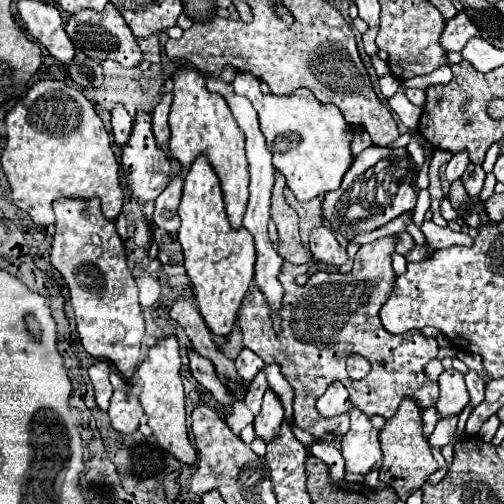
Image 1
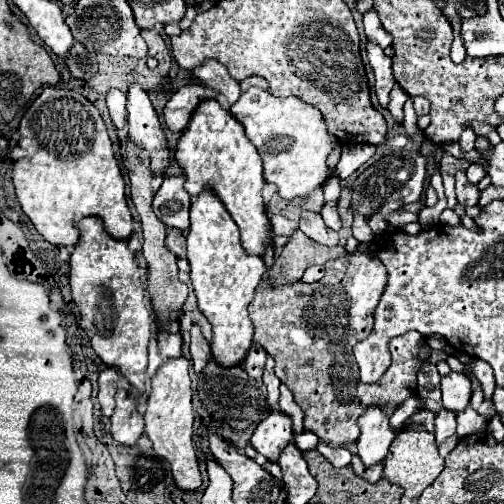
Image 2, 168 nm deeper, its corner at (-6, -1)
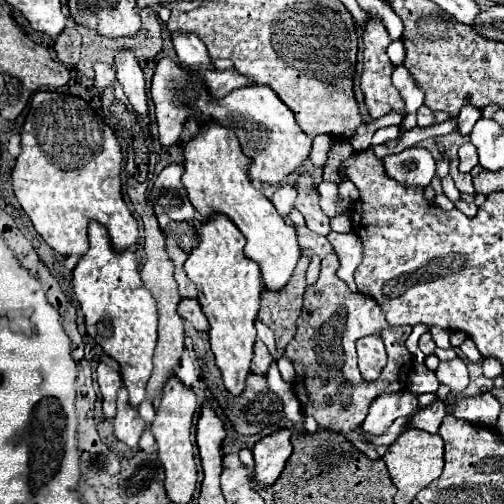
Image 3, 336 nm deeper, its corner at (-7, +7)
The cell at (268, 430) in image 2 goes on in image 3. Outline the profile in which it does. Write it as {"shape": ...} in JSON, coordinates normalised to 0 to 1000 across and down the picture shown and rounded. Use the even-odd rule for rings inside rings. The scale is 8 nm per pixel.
{"shape":[[[554,853],[546,865],[522,869],[506,889],[502,889],[502,909],[506,909],[506,960],[514,968],[538,964],[550,948],[554,937],[562,933],[562,921],[569,917],[569,905],[577,905],[577,865],[573,853]]]}

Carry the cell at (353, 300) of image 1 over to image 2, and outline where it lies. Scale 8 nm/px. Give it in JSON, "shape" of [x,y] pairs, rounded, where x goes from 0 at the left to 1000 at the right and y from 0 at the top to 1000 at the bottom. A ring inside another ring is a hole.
{"shape":[[[687,504],[679,512],[647,520],[643,528],[647,528],[643,552],[623,563],[591,556],[579,563],[540,567],[532,552],[520,552],[520,560],[508,571],[504,595],[492,607],[492,623],[504,647],[504,683],[520,687],[544,710],[548,746],[579,774],[587,802],[603,817],[603,853],[623,857],[639,877],[651,877],[659,885],[679,885],[679,881],[702,881],[710,873],[714,857],[706,833],[730,806],[754,806],[758,817],[766,817],[766,825],[778,825],[806,790],[817,786],[833,790],[825,774],[825,742],[833,726],[849,718],[857,690],[849,687],[845,671],[827,657],[808,659],[794,669],[794,675],[780,673],[774,679],[774,702],[778,702],[774,730],[762,738],[754,758],[718,762],[710,754],[706,718],[698,718],[698,687],[730,671],[742,651],[742,615],[766,571],[770,536],[754,520],[754,512],[742,512],[734,504]]]}

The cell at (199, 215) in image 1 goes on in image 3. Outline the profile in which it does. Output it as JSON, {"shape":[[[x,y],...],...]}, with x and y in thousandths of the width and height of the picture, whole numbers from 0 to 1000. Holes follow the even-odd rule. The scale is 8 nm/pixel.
{"shape":[[[423,429],[395,452],[395,488],[379,496],[367,540],[395,575],[395,603],[415,635],[415,683],[427,702],[427,718],[442,742],[446,770],[474,786],[486,774],[486,750],[498,742],[498,710],[506,683],[506,631],[514,615],[514,591],[522,575],[522,556],[514,548],[514,528],[490,516],[482,504],[486,468],[454,444],[442,429]]]}

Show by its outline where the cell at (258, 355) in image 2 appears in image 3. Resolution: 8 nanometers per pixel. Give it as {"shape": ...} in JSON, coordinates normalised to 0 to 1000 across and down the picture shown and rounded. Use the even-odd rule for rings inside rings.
{"shape":[[[510,675],[510,679],[506,679],[506,706],[502,706],[498,730],[502,730],[502,738],[510,738],[510,742],[526,742],[530,730],[534,730],[534,722],[538,722],[538,702],[534,702],[530,687],[526,687],[518,675]]]}

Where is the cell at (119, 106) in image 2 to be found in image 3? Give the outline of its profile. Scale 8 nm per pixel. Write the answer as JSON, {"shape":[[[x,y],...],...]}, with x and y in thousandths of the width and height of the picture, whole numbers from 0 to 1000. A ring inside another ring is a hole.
{"shape":[[[188,123],[185,131],[188,131],[188,135],[185,135],[185,139],[188,139],[185,171],[188,171],[196,183],[204,183],[216,167],[228,163],[228,135],[216,131],[216,127],[204,127],[204,123]]]}

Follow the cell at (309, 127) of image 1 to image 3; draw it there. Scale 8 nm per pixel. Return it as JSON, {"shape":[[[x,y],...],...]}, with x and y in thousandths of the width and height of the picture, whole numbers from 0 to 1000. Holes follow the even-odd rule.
{"shape":[[[315,115],[300,159],[300,198],[308,202],[319,290],[351,286],[367,242],[383,230],[395,234],[395,246],[438,246],[466,258],[482,306],[498,313],[490,341],[506,361],[554,365],[589,333],[597,333],[597,321],[613,310],[617,274],[597,262],[597,254],[585,246],[585,226],[530,171],[498,167],[470,175],[442,194],[419,194],[395,139],[375,139],[339,115]]]}

